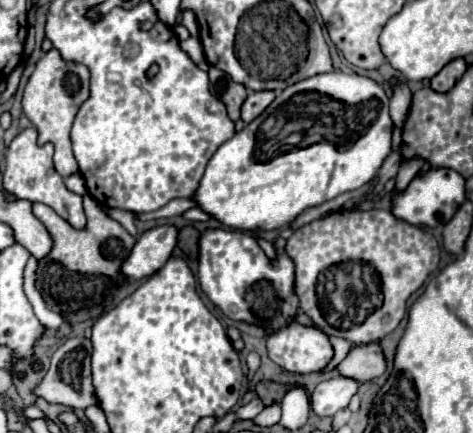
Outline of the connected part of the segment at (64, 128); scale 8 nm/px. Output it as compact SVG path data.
M52 48L36 62L36 68L24 88L24 96L22 96L24 114L38 128L38 134L40 134L38 142L54 144L54 166L62 178L78 172L78 164L70 144L70 128L78 108L90 94L88 86L90 86L90 70L84 64L64 60L60 52Z

